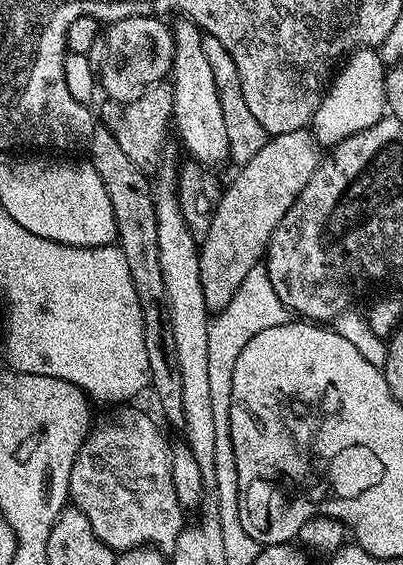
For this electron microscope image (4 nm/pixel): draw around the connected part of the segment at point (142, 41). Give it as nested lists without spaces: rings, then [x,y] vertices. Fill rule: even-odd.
[[[156,16],[119,18],[106,30],[107,57],[98,73],[98,86],[119,104],[138,100],[146,88],[169,77],[174,56],[174,40],[169,23]]]

